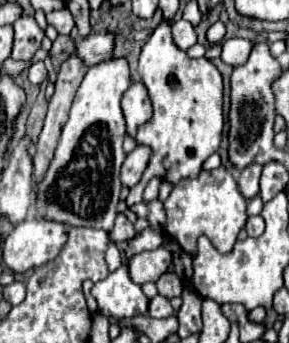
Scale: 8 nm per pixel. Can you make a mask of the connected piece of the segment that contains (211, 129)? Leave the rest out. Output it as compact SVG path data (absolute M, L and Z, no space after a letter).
M166 20L144 44L138 72L144 80L144 86L148 88L154 114L150 122L138 126L136 144L148 146L152 156L142 174L142 180L130 188L126 198L128 206L142 202L142 192L152 178L160 178L170 184L178 184L186 178L198 178L204 160L218 150L224 128L222 76L218 68L206 58L188 58L186 52L172 42L170 24Z

